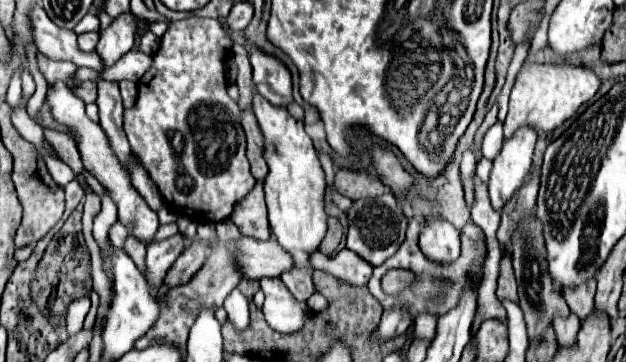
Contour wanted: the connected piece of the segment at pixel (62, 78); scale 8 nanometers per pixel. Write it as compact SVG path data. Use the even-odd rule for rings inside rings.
M41 52L37 54L37 64L39 64L39 72L45 76L49 86L53 86L55 82L65 82L67 84L77 72L77 66L73 62L55 62Z

